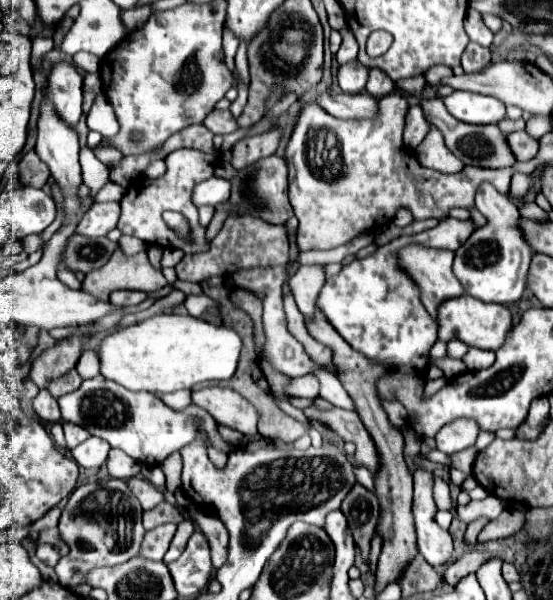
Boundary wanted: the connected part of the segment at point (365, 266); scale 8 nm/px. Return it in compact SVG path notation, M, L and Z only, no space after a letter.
M449 217L447 221L441 221L437 227L423 233L401 235L387 245L377 247L375 253L345 265L337 277L323 285L317 297L317 307L325 313L337 333L367 359L383 363L389 371L425 379L425 371L429 367L429 351L437 341L437 323L429 319L429 313L421 303L419 287L399 265L399 251L411 243L457 251L469 239L473 229L475 225L471 219L459 221Z

